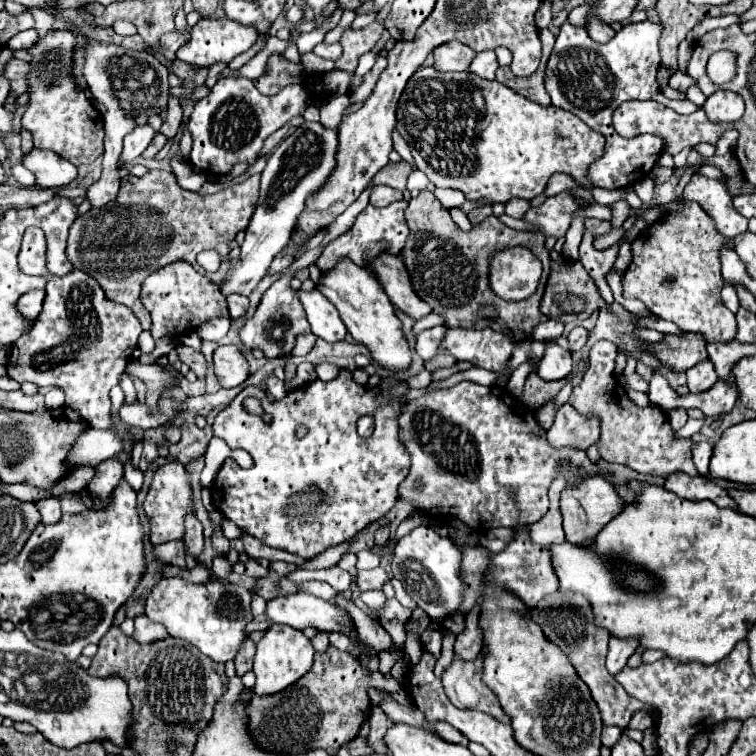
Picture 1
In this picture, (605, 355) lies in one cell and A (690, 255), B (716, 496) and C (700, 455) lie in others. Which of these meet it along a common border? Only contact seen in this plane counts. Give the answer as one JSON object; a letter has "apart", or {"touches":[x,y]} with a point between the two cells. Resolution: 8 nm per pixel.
{"A":"apart","B":{"touches":[683,472]},"C":{"touches":[693,459]}}

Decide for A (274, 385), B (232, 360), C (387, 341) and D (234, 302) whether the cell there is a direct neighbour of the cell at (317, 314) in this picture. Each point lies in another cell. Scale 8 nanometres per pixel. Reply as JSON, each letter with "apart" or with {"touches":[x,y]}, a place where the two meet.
{"A":"apart","B":"apart","C":{"touches":[334,307]},"D":"apart"}

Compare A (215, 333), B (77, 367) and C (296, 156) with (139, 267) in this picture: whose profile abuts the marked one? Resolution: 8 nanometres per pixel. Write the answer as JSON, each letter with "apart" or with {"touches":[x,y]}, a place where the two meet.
{"A":"apart","B":{"touches":[110,298]},"C":{"touches":[255,202]}}

